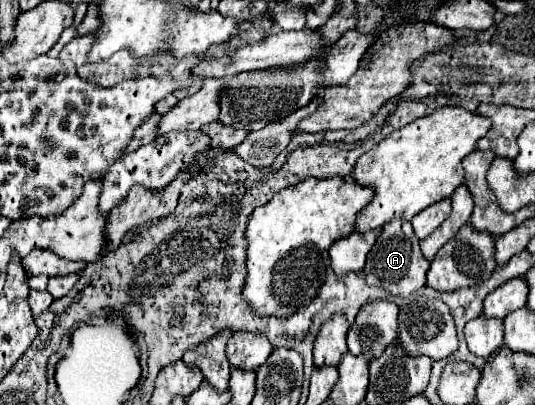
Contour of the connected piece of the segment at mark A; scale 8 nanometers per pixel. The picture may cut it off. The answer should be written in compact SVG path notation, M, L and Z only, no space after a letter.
M394 220L384 226L374 248L370 250L364 266L364 274L370 286L384 288L392 296L408 296L426 284L428 268L430 268L430 262L420 252L418 238L414 236L412 224L408 220Z

